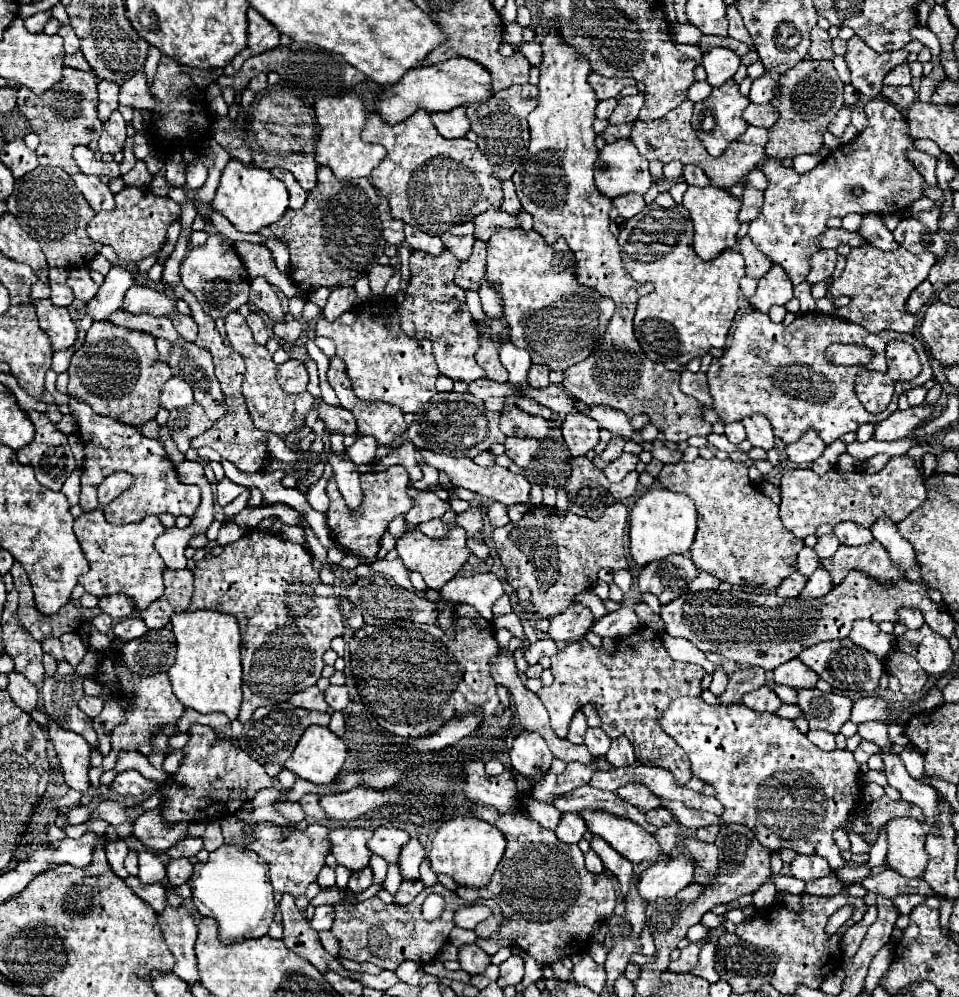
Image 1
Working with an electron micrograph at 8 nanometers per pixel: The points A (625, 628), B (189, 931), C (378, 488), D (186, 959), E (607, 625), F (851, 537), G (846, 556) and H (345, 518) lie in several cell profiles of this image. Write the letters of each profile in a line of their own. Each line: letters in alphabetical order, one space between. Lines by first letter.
A E
B D
C H
F
G

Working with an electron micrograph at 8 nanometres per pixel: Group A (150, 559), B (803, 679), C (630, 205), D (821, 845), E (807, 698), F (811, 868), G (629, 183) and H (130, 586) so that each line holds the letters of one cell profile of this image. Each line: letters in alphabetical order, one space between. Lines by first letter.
A H
B
C
D
E
F
G

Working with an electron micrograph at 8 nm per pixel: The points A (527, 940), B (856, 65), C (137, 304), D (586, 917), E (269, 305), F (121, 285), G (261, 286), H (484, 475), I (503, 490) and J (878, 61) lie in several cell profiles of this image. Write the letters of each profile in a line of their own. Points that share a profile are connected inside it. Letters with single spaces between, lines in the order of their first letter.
A D
B J
C
E G
F
H I

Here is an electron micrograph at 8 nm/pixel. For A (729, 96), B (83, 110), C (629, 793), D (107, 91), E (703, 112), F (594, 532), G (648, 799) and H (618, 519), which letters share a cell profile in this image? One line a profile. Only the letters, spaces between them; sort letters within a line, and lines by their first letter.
A E
B
C G
D
F H

